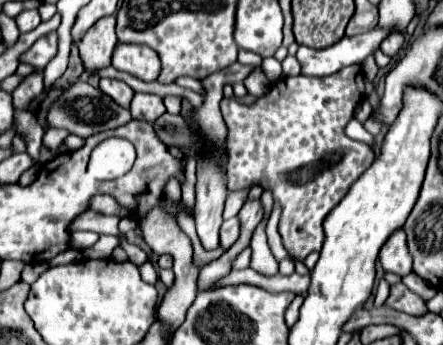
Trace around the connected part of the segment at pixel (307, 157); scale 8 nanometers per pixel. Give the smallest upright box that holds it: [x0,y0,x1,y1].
[220,64,374,260]

